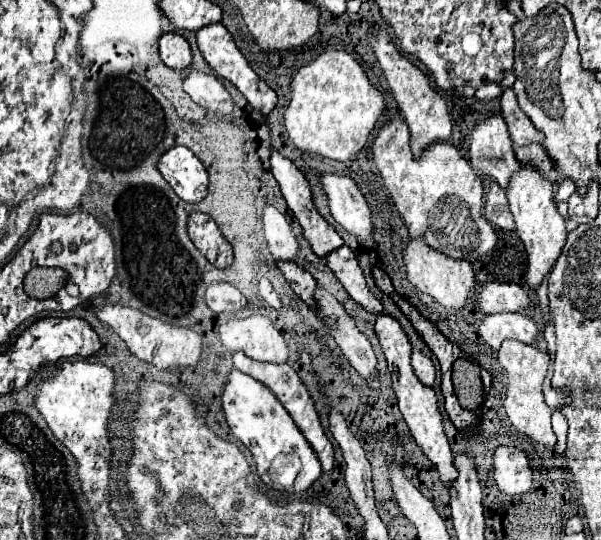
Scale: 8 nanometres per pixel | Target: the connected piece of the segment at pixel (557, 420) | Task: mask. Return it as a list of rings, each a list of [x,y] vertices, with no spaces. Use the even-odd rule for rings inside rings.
[[[558,411],[554,412],[551,420],[553,430],[557,437],[556,448],[558,452],[564,452],[567,443],[568,423],[566,418]]]

